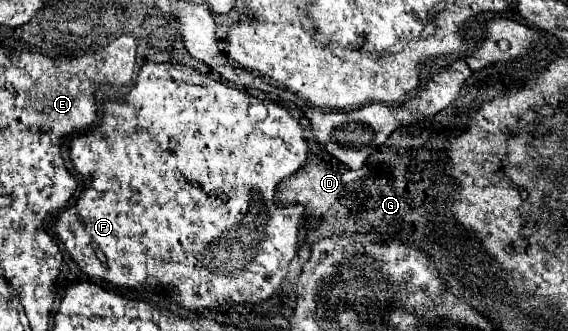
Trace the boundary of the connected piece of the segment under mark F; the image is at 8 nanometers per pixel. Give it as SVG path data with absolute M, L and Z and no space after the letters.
M144 64L144 76L142 76L142 102L144 106L136 106L138 110L138 126L132 124L132 106L130 106L130 92L124 98L124 102L110 102L106 100L106 114L100 120L100 124L82 136L76 136L72 140L70 158L74 162L74 170L84 176L82 192L74 206L66 208L52 224L52 230L62 240L68 254L78 262L80 270L92 278L106 280L114 284L116 288L136 288L146 282L158 282L162 288L172 288L164 292L155 287L155 292L141 293L142 300L161 304L169 307L170 302L180 304L184 308L214 308L222 302L260 302L264 298L270 298L272 292L278 288L282 278L288 272L288 262L296 254L296 242L298 242L298 226L304 216L304 206L278 206L274 204L274 190L280 180L294 174L308 158L308 144L304 138L304 132L298 124L298 120L288 112L286 108L270 102L260 100L256 96L250 96L246 92L240 92L238 88L230 88L222 82L212 80L206 74L198 74L182 64Z

